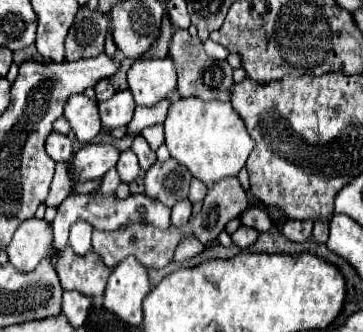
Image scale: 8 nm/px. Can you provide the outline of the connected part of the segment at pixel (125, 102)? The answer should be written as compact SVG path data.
M129 89L115 91L115 95L111 99L99 103L103 131L127 125L131 121L131 117L133 117L133 109L135 109L133 93Z

